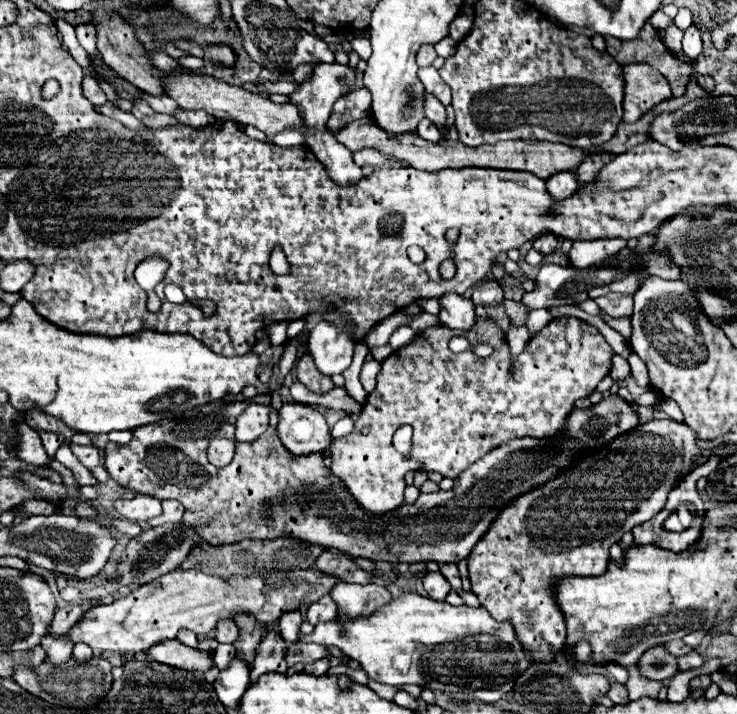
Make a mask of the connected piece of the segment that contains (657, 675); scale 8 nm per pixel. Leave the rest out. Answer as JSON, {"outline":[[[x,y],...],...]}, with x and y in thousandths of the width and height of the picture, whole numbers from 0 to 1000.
{"outline":[[[898,903],[885,906],[868,923],[868,943],[874,948],[890,951],[890,954],[906,954],[909,948],[915,948],[920,943],[917,920],[909,917]]]}

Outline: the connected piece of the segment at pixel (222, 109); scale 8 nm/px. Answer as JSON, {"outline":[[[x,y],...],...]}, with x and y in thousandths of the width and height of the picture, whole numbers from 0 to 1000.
{"outline":[[[255,99],[225,102],[223,105],[223,130],[228,136],[233,136],[247,153],[274,153],[296,169],[312,167],[312,169],[320,169],[331,178],[342,175],[342,178],[358,183],[364,195],[369,195],[372,186],[383,183],[383,181],[391,181],[391,178],[402,178],[410,186],[415,186],[412,169],[410,169],[402,147],[396,147],[396,144],[374,147],[366,139],[345,133],[345,130],[328,125],[328,122],[312,119],[312,116],[307,116],[296,108],[288,108],[288,105],[271,105],[271,102],[255,102]]]}

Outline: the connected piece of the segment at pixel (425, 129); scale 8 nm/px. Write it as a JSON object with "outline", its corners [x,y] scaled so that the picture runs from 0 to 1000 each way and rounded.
{"outline":[[[573,167],[573,169],[570,169],[570,175],[564,178],[564,186],[567,186],[570,192],[586,197],[586,200],[592,200],[592,197],[597,195],[597,181],[594,181],[586,169],[581,169],[581,167]]]}

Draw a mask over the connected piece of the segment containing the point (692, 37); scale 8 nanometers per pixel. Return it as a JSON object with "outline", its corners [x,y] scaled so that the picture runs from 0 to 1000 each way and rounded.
{"outline":[[[936,35],[936,38],[928,43],[925,71],[928,71],[936,83],[944,83],[944,80],[953,74],[953,52],[950,52],[950,43],[947,43],[942,35]]]}

